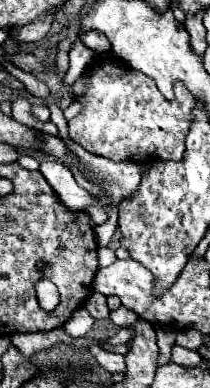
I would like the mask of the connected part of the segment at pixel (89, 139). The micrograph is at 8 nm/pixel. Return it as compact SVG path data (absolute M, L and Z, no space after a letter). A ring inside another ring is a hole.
M114 54L98 56L98 62L80 78L86 80L86 92L76 96L82 110L68 122L68 132L74 142L114 162L180 160L184 156L184 138L192 122L194 96L180 80L174 82L174 100L166 100L148 76L130 68Z

